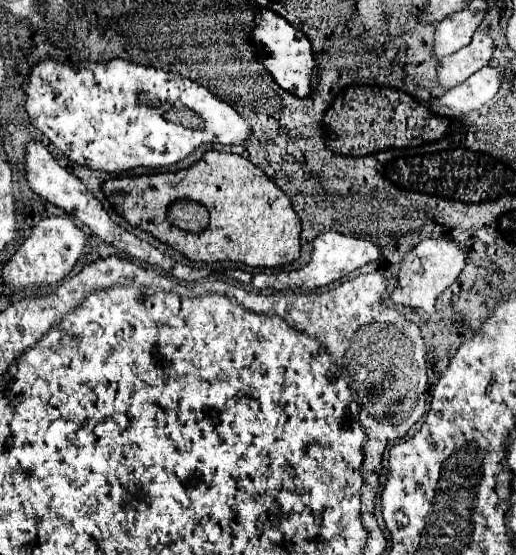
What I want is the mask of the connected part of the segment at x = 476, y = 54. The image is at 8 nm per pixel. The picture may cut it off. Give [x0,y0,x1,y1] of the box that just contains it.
[438,31,494,89]

